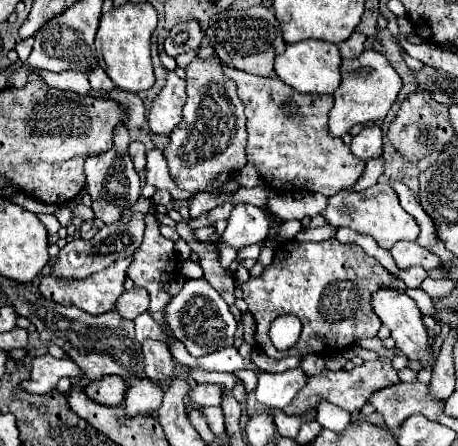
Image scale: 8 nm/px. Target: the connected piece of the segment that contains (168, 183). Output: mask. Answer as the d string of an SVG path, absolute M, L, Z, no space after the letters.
M149 150L147 152L147 166L145 166L145 182L155 186L155 188L165 188L173 194L173 198L177 200L187 200L191 198L189 192L183 192L177 188L177 184L173 182L173 178L169 176L169 170L167 170L167 162L165 162L165 156L161 150Z

